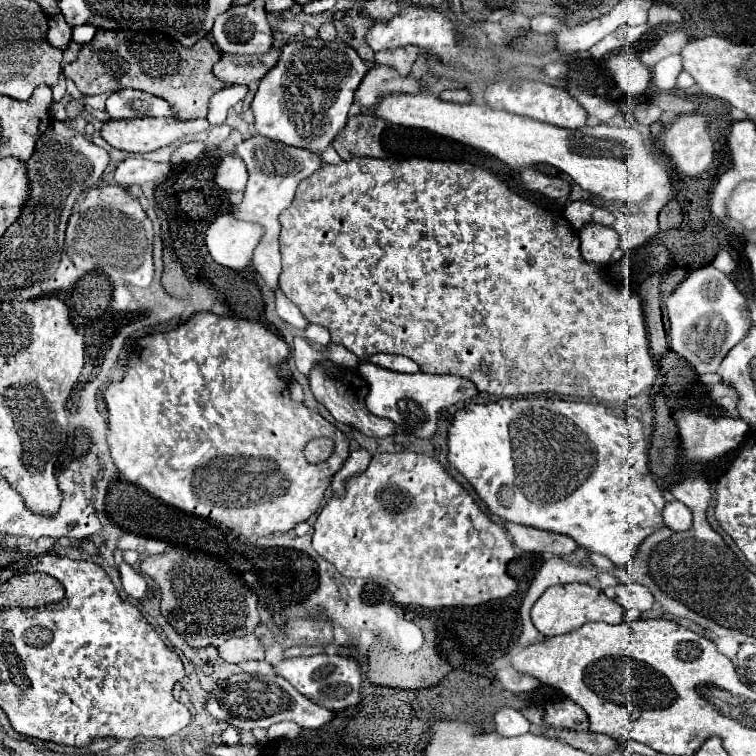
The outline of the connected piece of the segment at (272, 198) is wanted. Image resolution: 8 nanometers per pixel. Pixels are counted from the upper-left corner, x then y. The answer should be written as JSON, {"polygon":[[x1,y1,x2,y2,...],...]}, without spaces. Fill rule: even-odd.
{"polygon":[[249,137,235,147,235,153,245,161,249,181,243,193,241,205,235,209,235,217,241,221,259,223,263,227,263,237,253,253,253,267,263,277,267,287,275,291,277,279,281,273,281,255,279,255,279,213,287,209,295,197,295,189,301,179,313,175,321,167,321,159,315,153,307,153,307,149,291,149,289,145,279,145,267,137]]}

